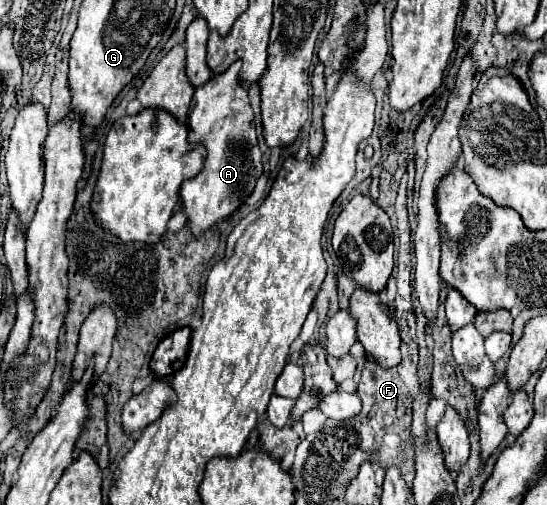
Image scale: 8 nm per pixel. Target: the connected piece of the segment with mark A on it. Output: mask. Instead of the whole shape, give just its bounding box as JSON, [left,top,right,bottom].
[181,17,263,235]

